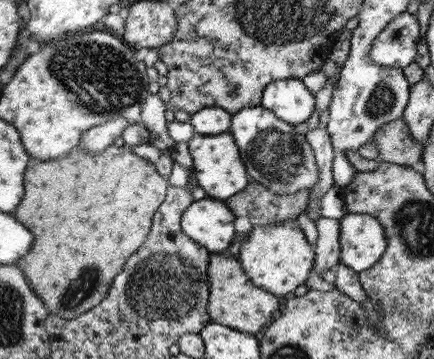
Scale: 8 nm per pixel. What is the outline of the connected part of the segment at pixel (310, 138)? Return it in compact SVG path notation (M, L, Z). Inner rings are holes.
M320 123L317 129L307 132L306 135L306 140L315 153L317 171L319 173L318 182L312 188L311 198L313 199L321 199L331 189L331 186L335 184L332 176L334 153L329 139L327 131L321 127Z

